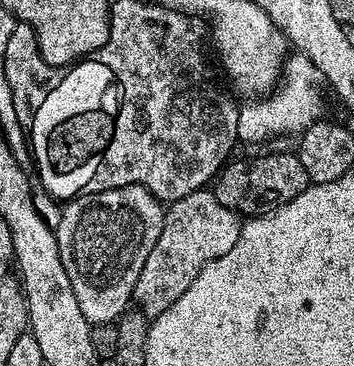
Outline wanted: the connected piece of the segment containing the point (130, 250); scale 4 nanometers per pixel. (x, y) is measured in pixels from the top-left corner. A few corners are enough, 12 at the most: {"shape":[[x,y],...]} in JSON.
{"shape":[[143,186],[80,194],[58,251],[91,326],[117,323],[160,240]]}

